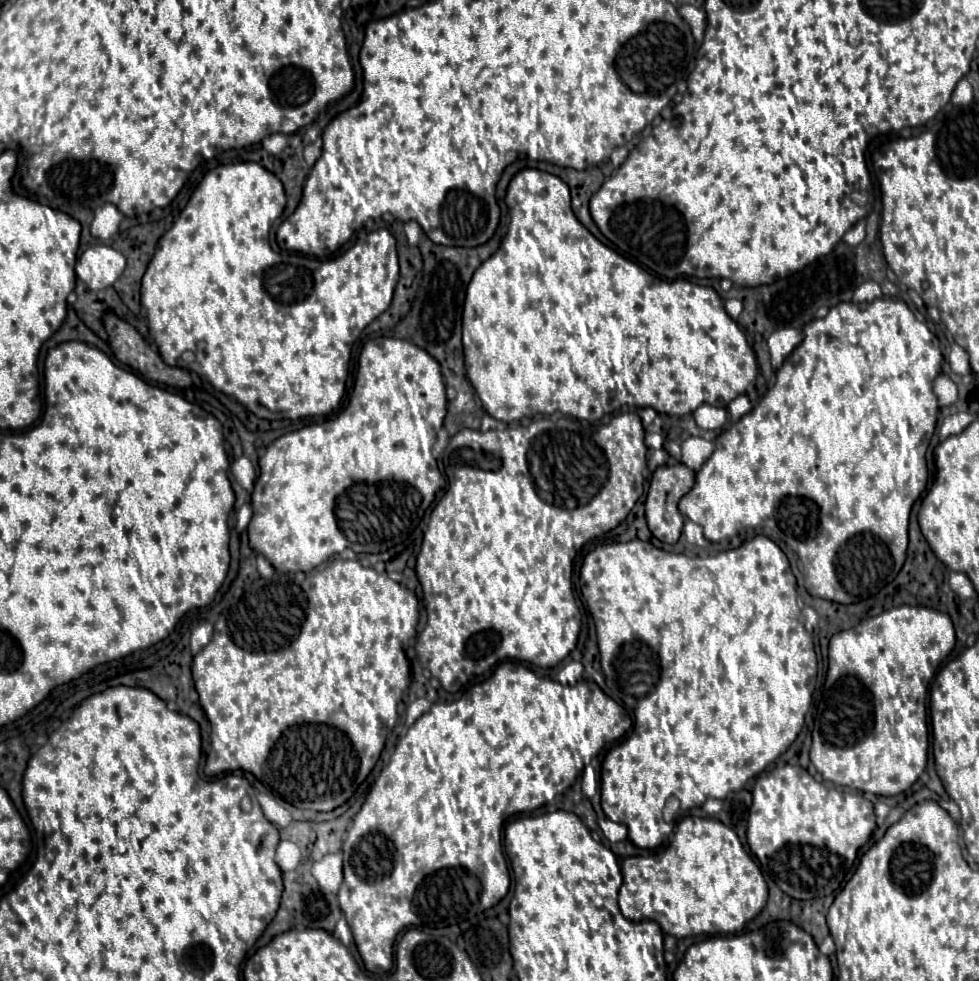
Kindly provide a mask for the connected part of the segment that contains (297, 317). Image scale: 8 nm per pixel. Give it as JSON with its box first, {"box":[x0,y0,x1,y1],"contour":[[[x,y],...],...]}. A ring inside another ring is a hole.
{"box":[140,161,399,421],"contour":[[[249,161],[249,163],[237,163],[237,165],[221,165],[213,171],[209,171],[203,177],[201,185],[195,189],[195,193],[191,195],[187,207],[181,211],[177,223],[159,239],[155,255],[143,275],[143,285],[140,288],[141,307],[147,315],[149,333],[157,343],[161,359],[167,365],[177,365],[183,351],[195,351],[195,353],[203,351],[203,355],[199,355],[197,361],[191,365],[191,369],[195,373],[199,373],[201,377],[205,375],[205,379],[215,389],[221,389],[225,395],[235,397],[253,415],[270,421],[325,415],[325,413],[331,413],[339,405],[341,397],[346,393],[347,367],[349,367],[351,347],[353,347],[355,339],[361,335],[361,331],[391,305],[393,289],[399,280],[399,260],[397,251],[395,251],[395,239],[387,229],[377,229],[377,231],[369,233],[367,243],[355,243],[351,249],[347,249],[345,253],[341,253],[339,257],[329,259],[329,261],[321,261],[321,259],[313,259],[313,257],[311,257],[311,261],[309,261],[309,257],[301,257],[295,261],[289,259],[289,263],[283,261],[283,257],[277,255],[269,245],[271,225],[283,213],[283,209],[285,209],[283,185],[263,165]]]}

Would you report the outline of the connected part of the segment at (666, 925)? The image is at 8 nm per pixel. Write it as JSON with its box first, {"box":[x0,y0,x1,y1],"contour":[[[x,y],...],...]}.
{"box":[619,817,767,937],"contour":[[[683,817],[675,827],[669,845],[649,857],[627,857],[621,861],[623,885],[619,889],[619,907],[629,921],[655,921],[663,933],[681,937],[693,935],[733,935],[747,927],[767,905],[767,883],[757,863],[743,849],[737,833],[717,819]]]}

